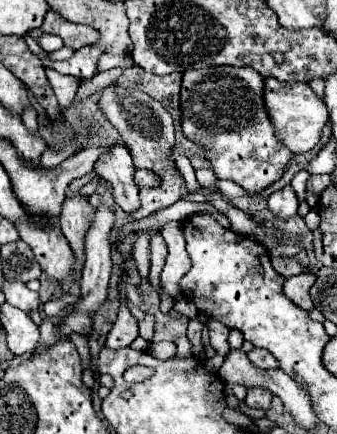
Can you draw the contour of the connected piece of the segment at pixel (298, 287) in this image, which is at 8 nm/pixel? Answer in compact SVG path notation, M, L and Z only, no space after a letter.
M300 273L300 275L294 275L294 277L288 277L284 281L284 295L296 303L300 309L304 311L312 311L314 305L310 301L310 295L308 295L308 289L310 289L310 283L316 279L314 273Z

